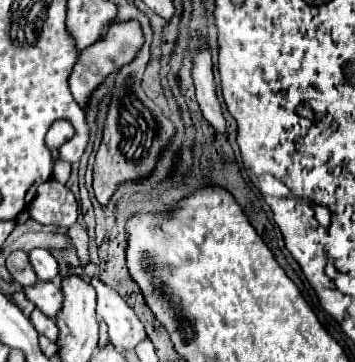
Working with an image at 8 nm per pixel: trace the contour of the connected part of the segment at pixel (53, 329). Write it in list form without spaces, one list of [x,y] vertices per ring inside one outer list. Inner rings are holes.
[[[35,310],[33,314],[31,314],[31,322],[33,322],[33,326],[35,326],[35,330],[39,332],[39,334],[43,334],[43,336],[47,336],[49,340],[57,340],[57,336],[59,336],[59,330],[57,330],[57,326],[55,326],[55,320],[53,318],[49,318],[49,316],[45,316],[41,310]]]

